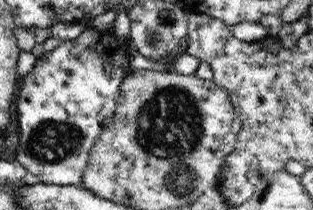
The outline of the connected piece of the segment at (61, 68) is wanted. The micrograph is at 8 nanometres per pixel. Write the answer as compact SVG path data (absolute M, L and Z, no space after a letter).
M87 27L73 41L64 41L54 51L45 52L37 59L37 65L22 77L22 89L16 101L20 126L20 139L16 160L28 173L37 175L41 183L76 186L83 181L84 171L91 162L91 151L100 135L115 117L116 103L128 75L134 71L130 65L128 49L131 39L118 39L112 31L95 31Z

